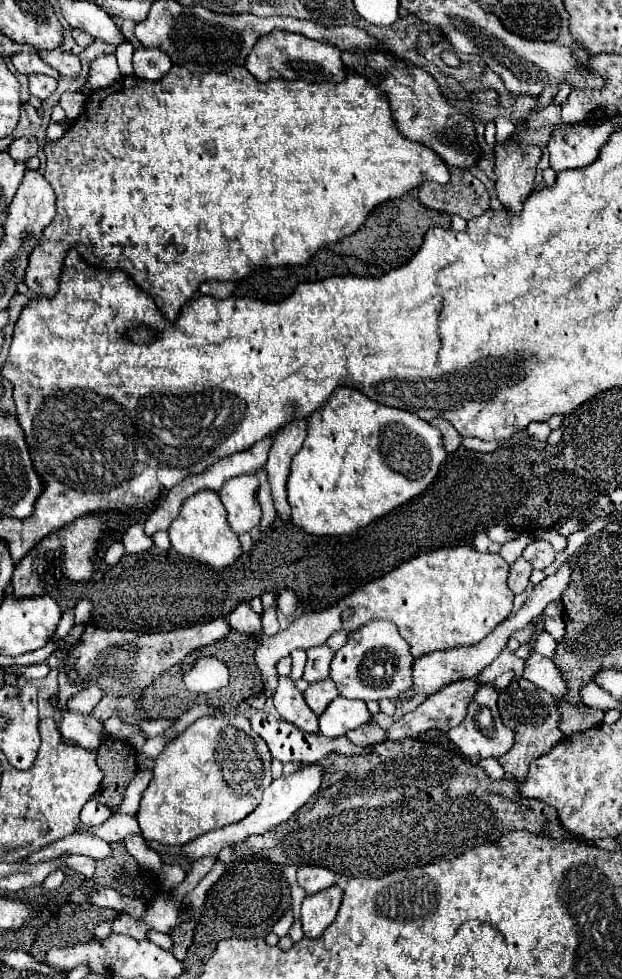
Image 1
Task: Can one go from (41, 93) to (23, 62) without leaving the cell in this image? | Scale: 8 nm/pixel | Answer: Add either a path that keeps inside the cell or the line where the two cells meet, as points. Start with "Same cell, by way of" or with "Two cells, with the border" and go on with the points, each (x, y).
Two cells, with the border (28, 76), (32, 75), (33, 73), (40, 73), (51, 76), (53, 77), (53, 79), (57, 80)

